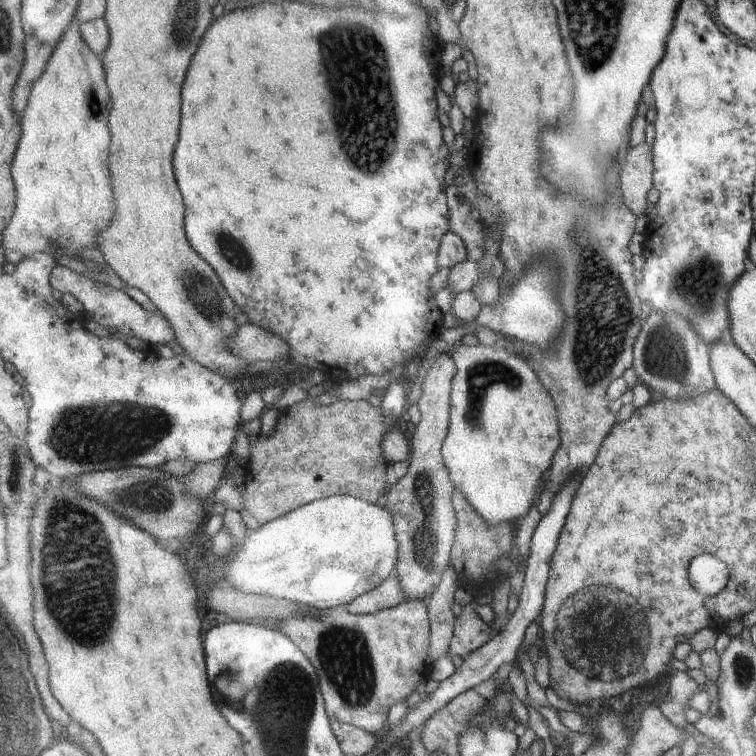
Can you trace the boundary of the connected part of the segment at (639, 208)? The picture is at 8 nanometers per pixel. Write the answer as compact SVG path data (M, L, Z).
M647 142L629 148L621 164L619 181L623 201L637 216L646 214L647 194L654 187L653 148Z

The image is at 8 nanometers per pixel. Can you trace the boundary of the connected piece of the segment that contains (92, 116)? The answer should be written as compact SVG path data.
M77 16L71 19L67 32L63 34L63 40L59 40L59 44L55 45L54 55L51 56L50 63L47 64L46 71L41 79L35 84L31 91L30 103L25 111L22 112L22 128L23 134L21 142L19 142L17 154L15 154L14 164L12 167L12 175L16 184L16 192L18 194L18 206L15 209L14 219L11 220L9 226L2 232L3 250L13 250L20 252L23 256L33 256L38 254L55 255L56 249L62 249L60 256L66 255L69 258L75 258L74 254L83 249L96 249L99 247L99 234L103 232L111 224L111 220L115 220L115 194L114 186L111 184L111 160L109 160L109 144L111 144L111 134L109 134L109 104L111 104L111 94L109 94L109 86L107 86L107 78L105 78L105 66L103 66L103 57L99 56L95 50L89 48L89 44L83 38L81 20L77 20Z

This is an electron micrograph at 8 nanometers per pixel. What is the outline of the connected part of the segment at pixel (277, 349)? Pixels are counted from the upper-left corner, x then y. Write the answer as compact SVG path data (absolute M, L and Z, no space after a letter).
M247 322L231 338L229 348L235 356L250 362L259 360L279 361L289 357L290 346L273 332L259 328L257 324Z

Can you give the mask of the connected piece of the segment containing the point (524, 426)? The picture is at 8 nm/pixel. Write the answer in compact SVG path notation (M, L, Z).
M456 342L453 345L453 351L449 352L455 360L455 364L458 368L457 374L455 374L452 380L452 393L451 393L451 408L450 408L450 430L448 431L447 438L443 442L443 458L446 461L447 468L450 469L451 482L454 484L454 488L463 492L467 497L467 502L477 509L477 512L481 515L481 518L493 528L493 526L499 526L499 524L512 524L514 527L519 524L519 521L529 514L531 506L535 504L535 496L537 494L537 488L539 484L545 480L548 472L551 470L554 463L554 456L558 451L561 443L560 422L558 421L558 408L554 397L551 396L547 390L546 385L538 377L538 373L531 368L530 364L517 353L513 353L503 346L500 347L499 343L496 346L485 346L485 344L479 344L479 346L470 347L464 345L462 342Z

